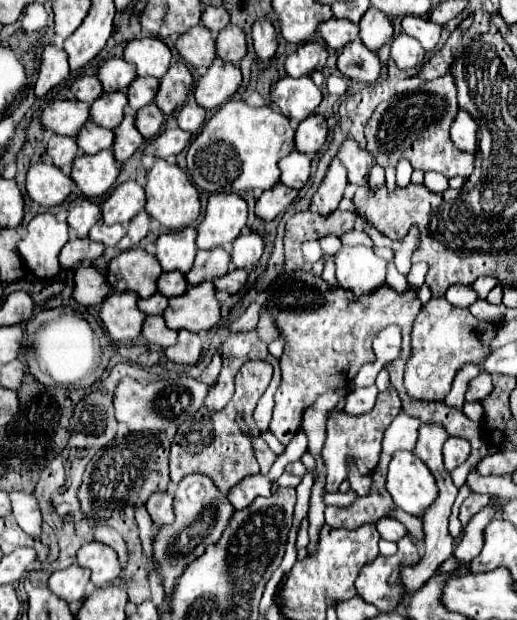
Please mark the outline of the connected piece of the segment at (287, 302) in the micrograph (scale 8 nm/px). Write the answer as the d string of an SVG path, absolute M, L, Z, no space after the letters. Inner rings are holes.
M295 270L287 278L277 278L269 286L269 302L267 304L269 304L271 318L275 320L275 326L287 336L283 356L279 358L283 380L281 380L279 390L275 392L275 408L273 408L273 418L269 424L269 430L277 436L277 440L283 446L287 446L291 442L293 434L299 430L305 408L309 408L327 390L339 390L339 388L349 386L349 382L353 382L357 370L363 364L375 362L371 342L377 336L377 332L387 328L389 324L397 324L403 332L403 337L410 339L415 316L419 314L419 308L421 308L415 288L411 288L403 294L397 294L393 288L381 286L379 292L375 290L375 294L355 296L349 290L331 288L321 278L313 276L311 270ZM291 284L297 284L297 292L291 292Z

